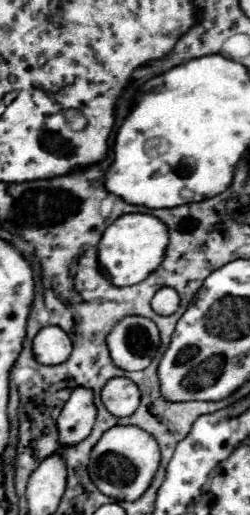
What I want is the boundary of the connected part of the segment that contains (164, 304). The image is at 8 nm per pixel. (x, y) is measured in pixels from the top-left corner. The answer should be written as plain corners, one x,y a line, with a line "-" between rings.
160,288
154,298
152,298
152,310
156,314
162,314
162,316
168,316
168,314
174,314
178,310
178,304
180,304
180,298
176,294
176,290
172,288

